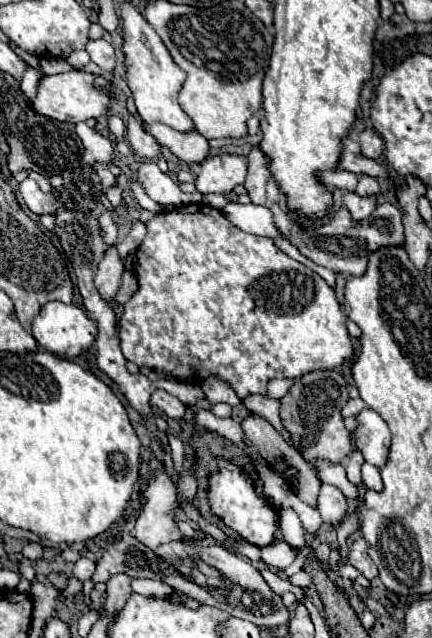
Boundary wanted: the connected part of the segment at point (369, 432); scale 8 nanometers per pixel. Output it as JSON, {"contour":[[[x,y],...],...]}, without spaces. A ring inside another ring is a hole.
{"contour":[[[362,409],[356,415],[358,427],[352,433],[356,449],[364,455],[364,459],[376,467],[384,465],[388,459],[388,445],[390,445],[390,429],[386,421],[372,409]]]}

